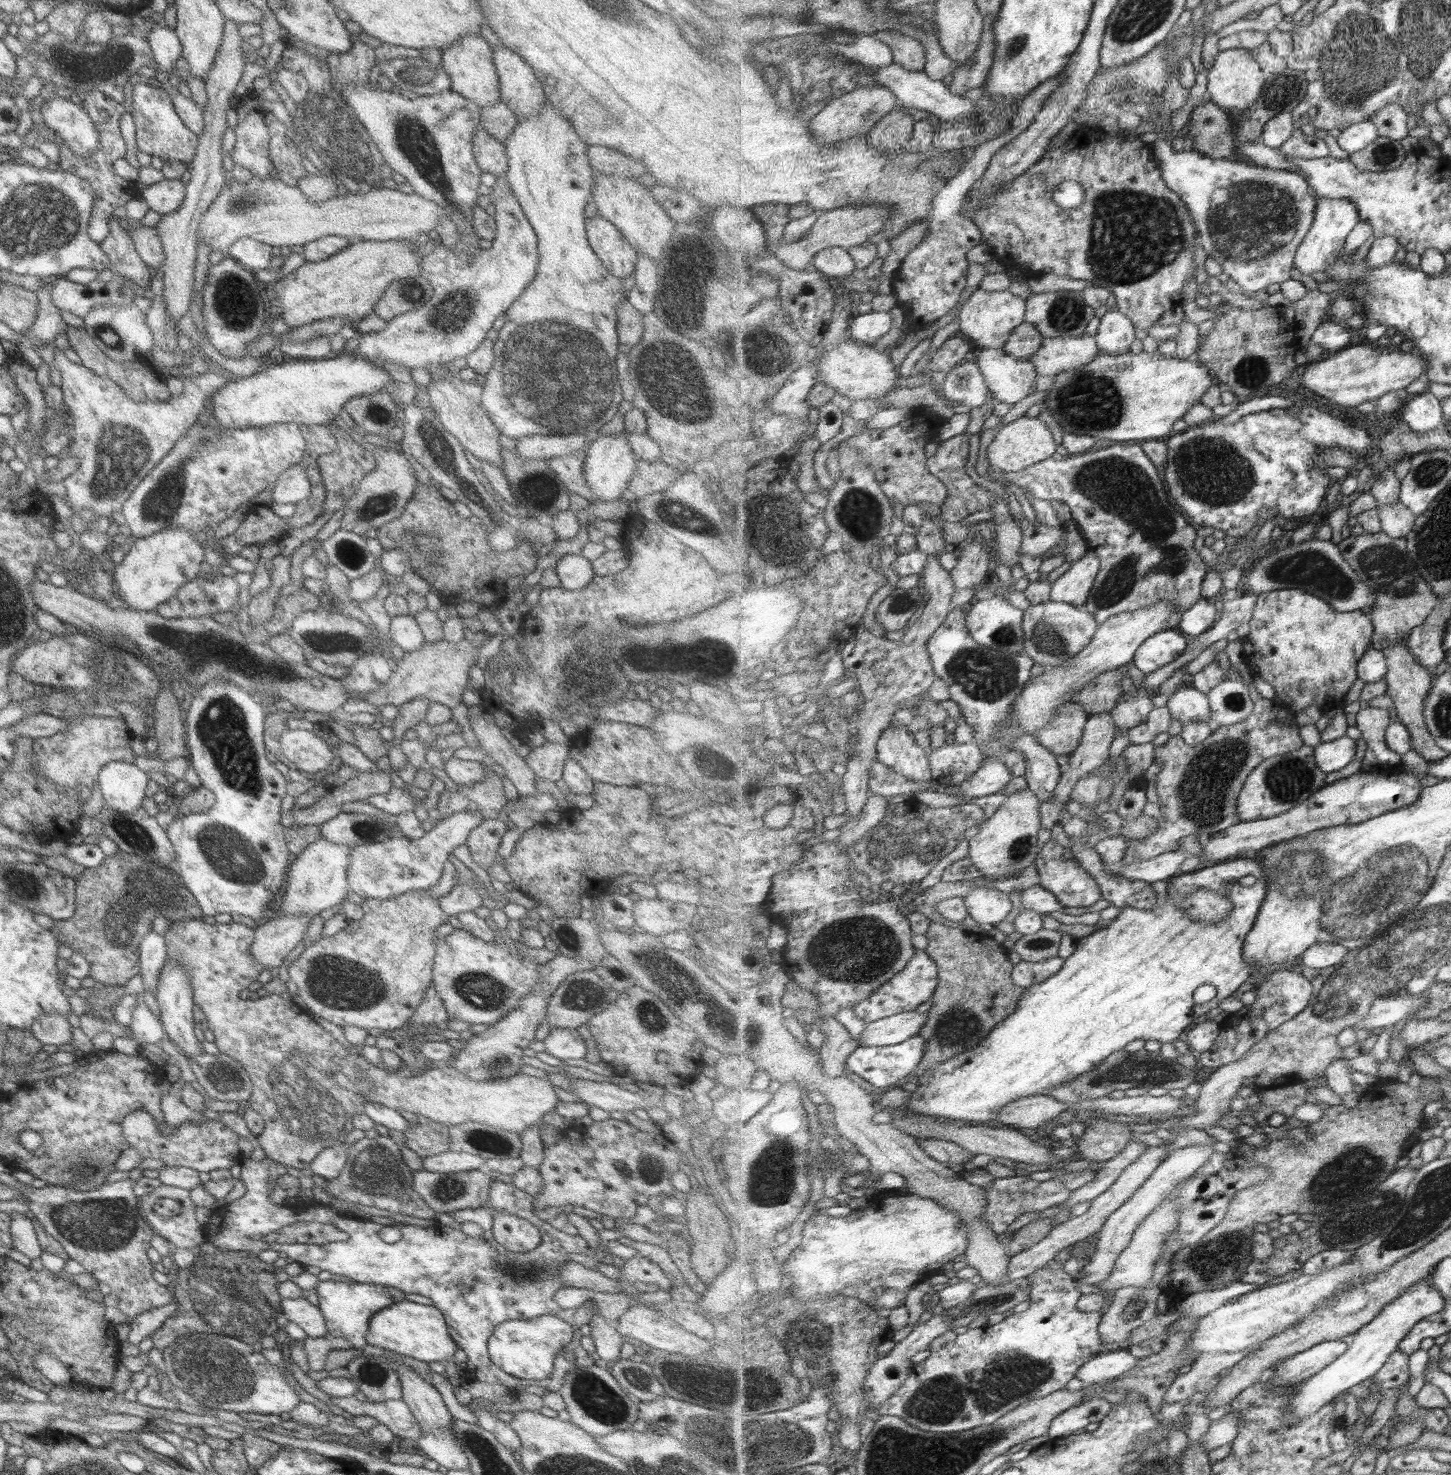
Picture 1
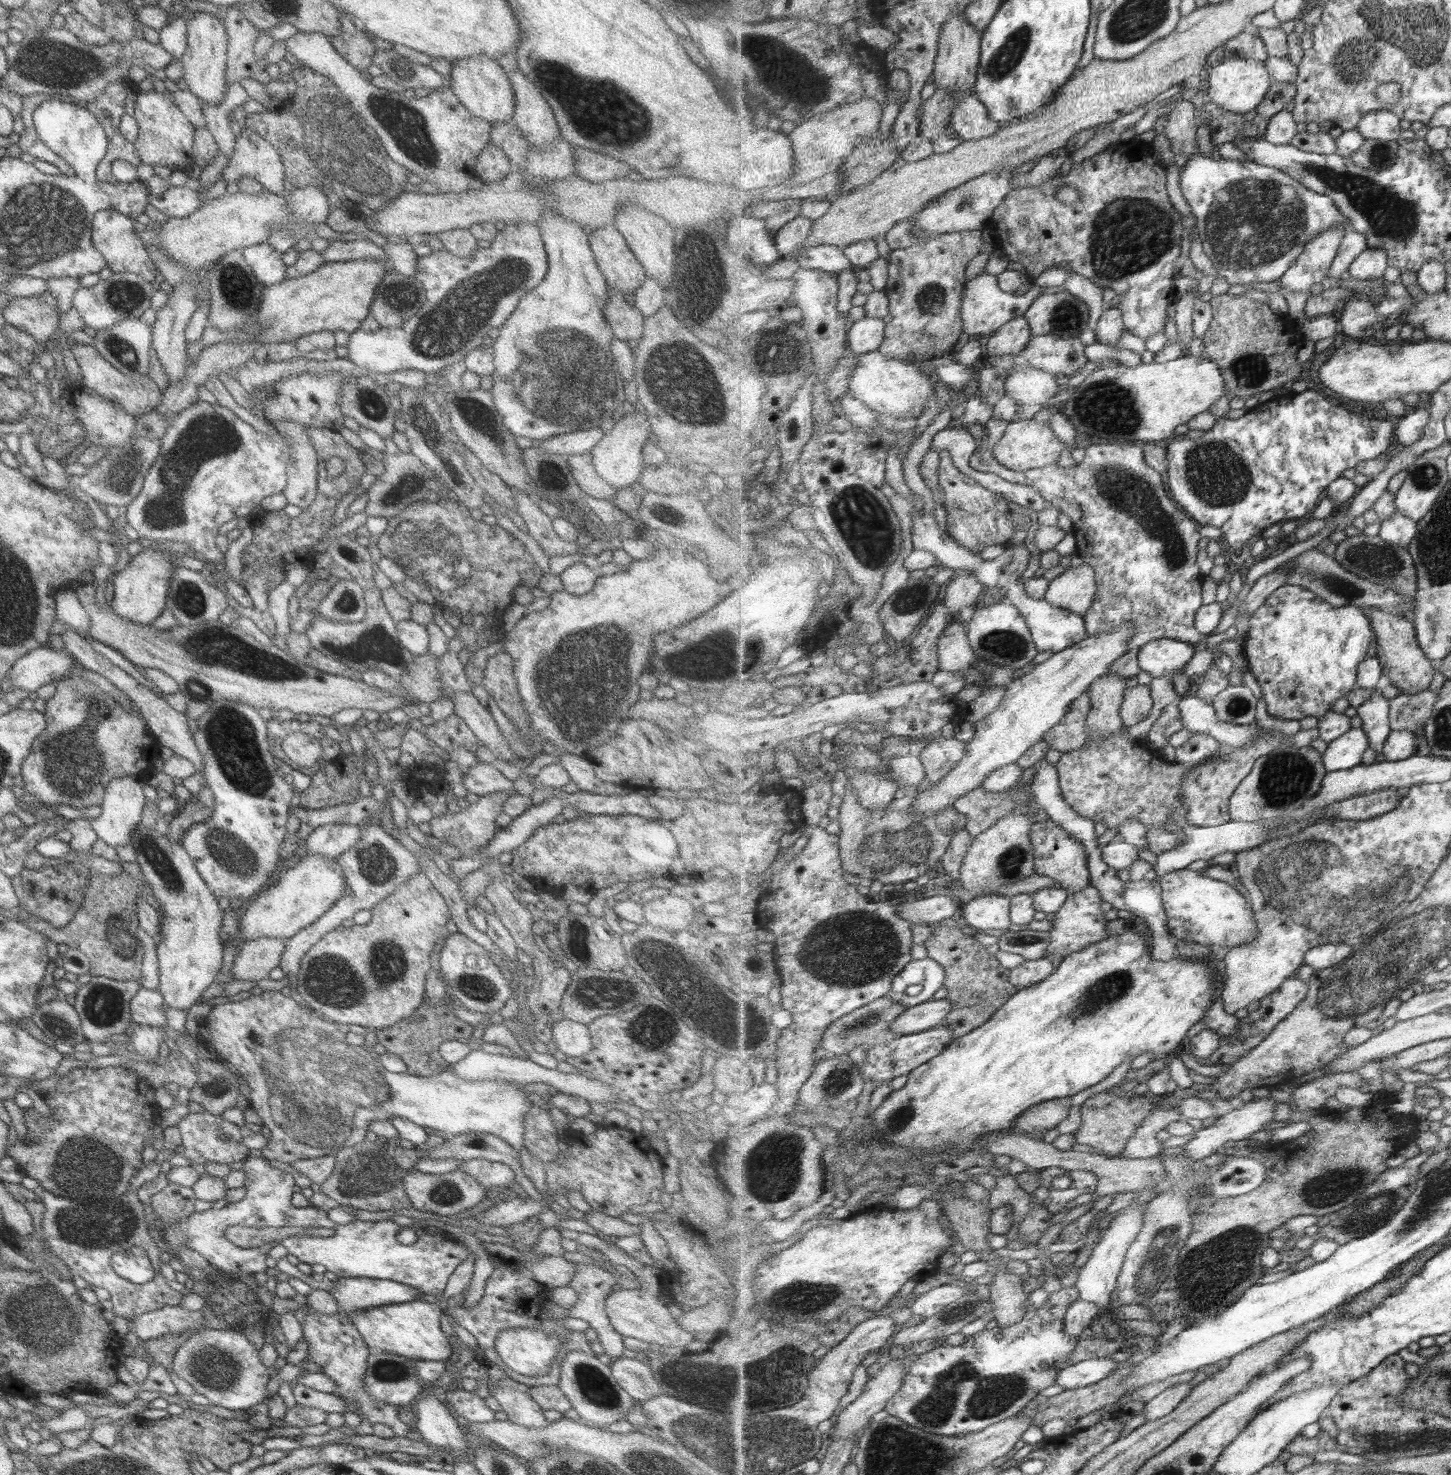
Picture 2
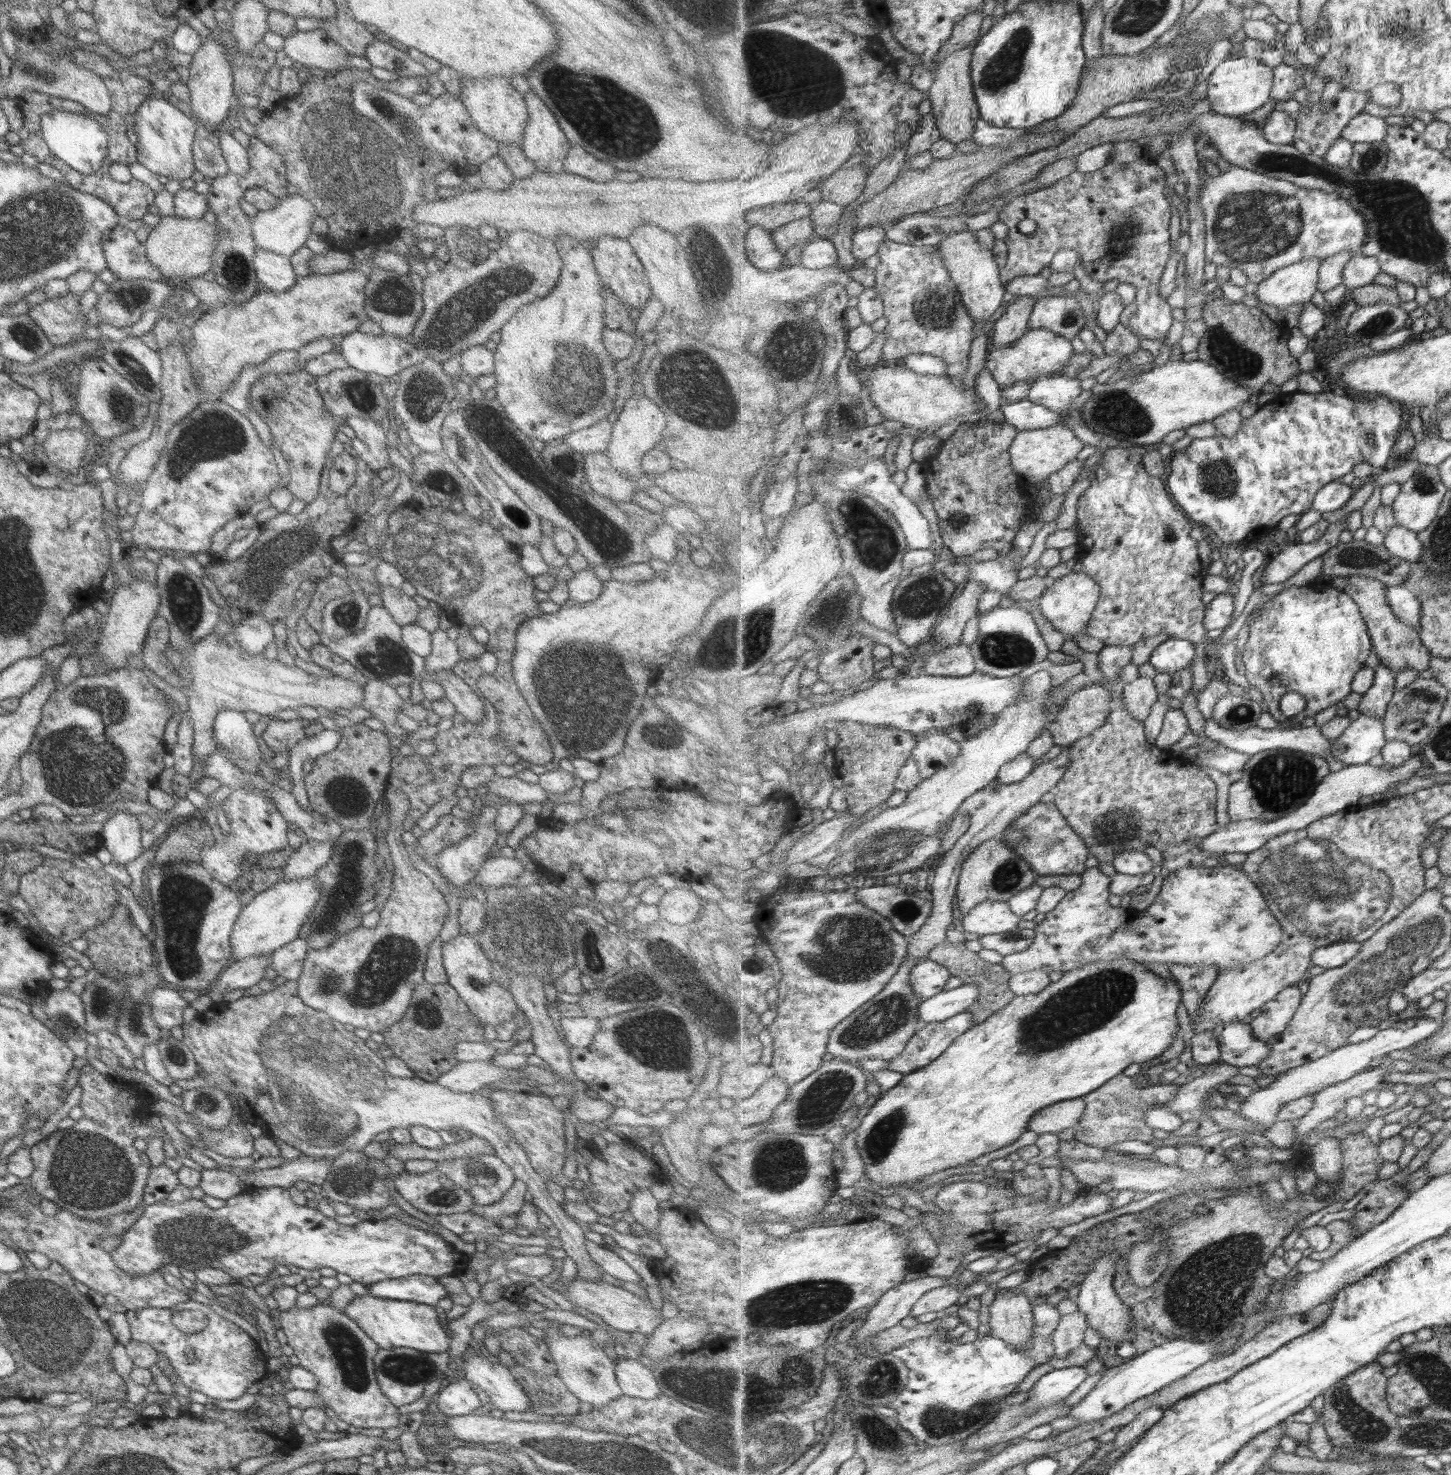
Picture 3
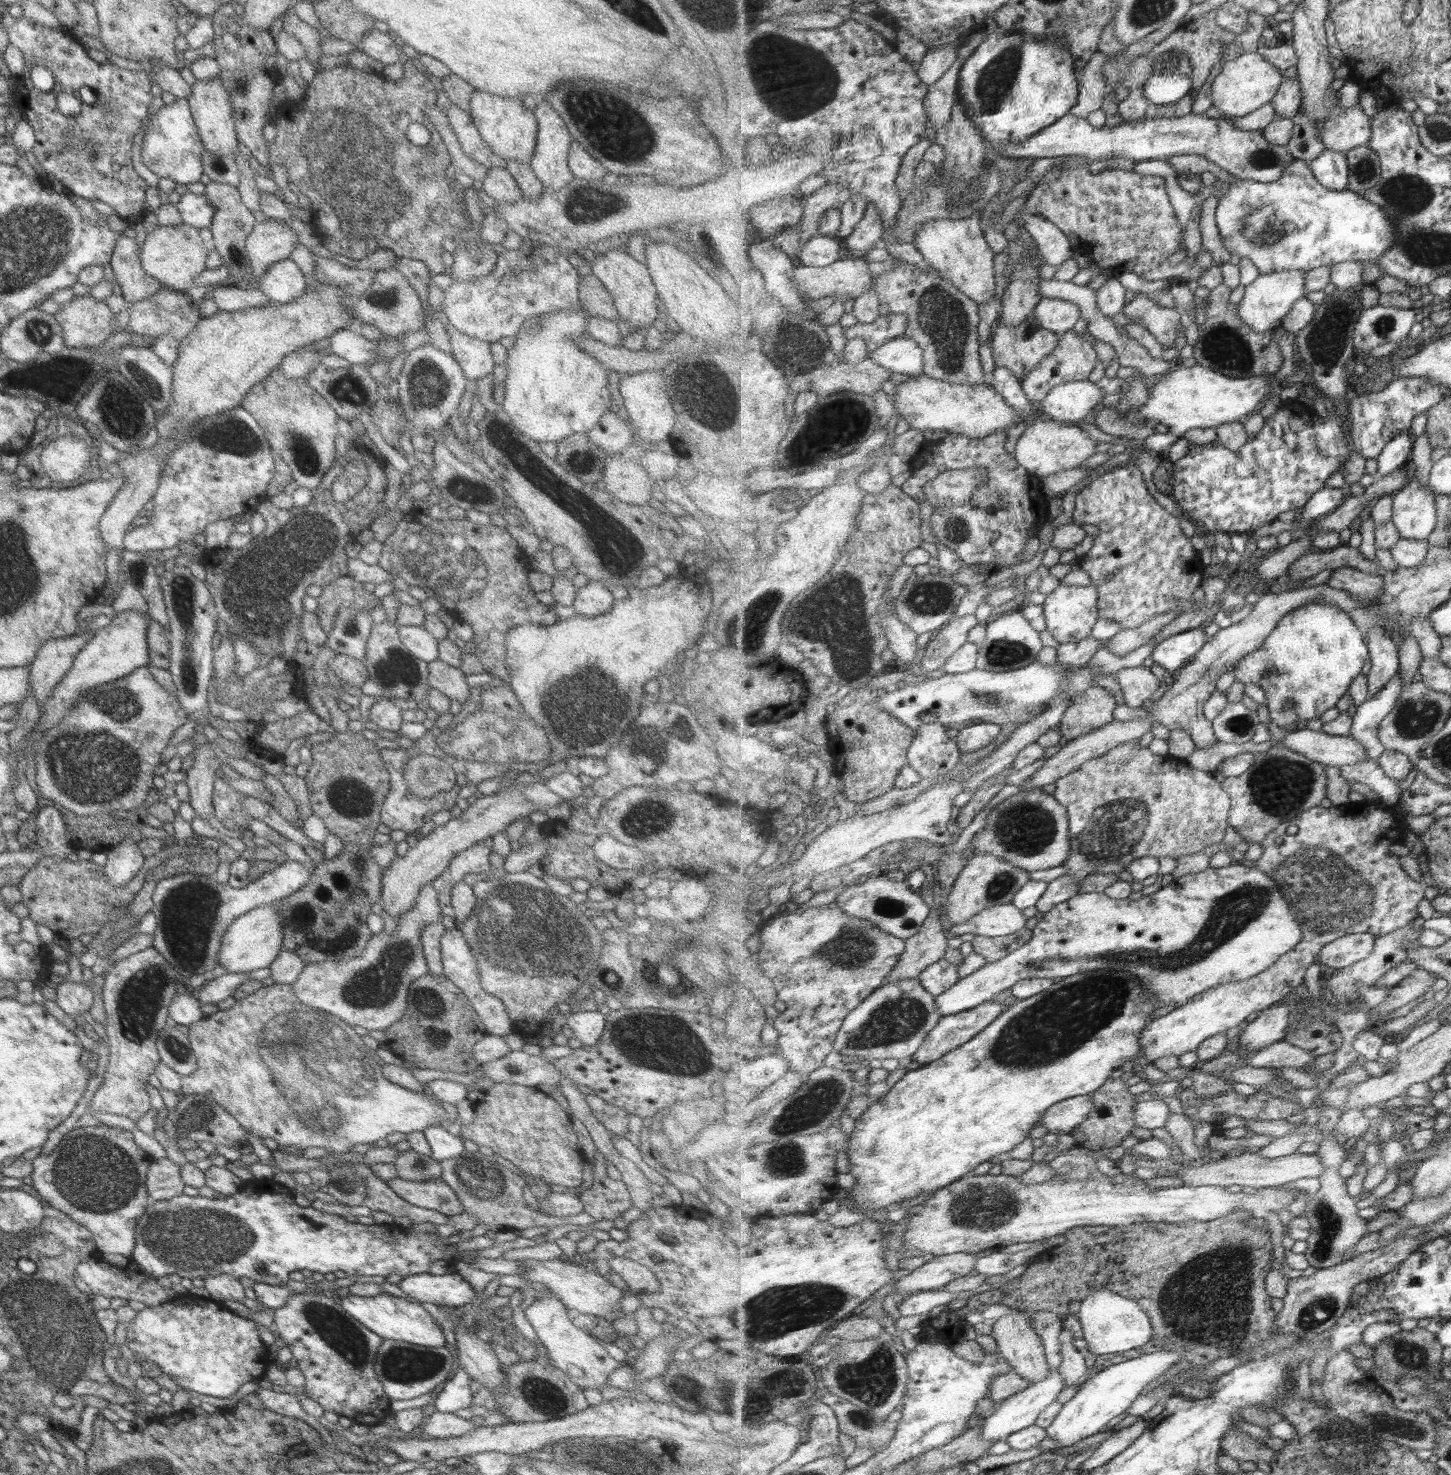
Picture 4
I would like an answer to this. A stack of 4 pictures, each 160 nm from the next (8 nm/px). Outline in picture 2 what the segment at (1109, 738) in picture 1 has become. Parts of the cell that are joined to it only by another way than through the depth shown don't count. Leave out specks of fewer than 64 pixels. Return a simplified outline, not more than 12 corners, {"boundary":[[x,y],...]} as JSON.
{"boundary":[[1109,671],[1089,690],[1087,745],[1120,731],[1127,679]]}

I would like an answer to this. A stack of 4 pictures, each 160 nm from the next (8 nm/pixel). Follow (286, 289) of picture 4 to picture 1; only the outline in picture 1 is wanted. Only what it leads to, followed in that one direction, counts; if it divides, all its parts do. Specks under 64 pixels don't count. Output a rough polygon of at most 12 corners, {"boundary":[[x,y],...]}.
{"boundary":[[240,238],[228,256],[246,271],[267,269],[269,245]]}

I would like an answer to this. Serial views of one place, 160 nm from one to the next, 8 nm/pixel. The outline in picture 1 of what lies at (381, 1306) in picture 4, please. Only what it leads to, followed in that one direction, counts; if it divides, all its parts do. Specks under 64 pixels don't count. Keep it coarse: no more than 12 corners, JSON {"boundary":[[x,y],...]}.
{"boundary":[[398,1301],[369,1318],[365,1343],[421,1362],[456,1345],[433,1305]]}

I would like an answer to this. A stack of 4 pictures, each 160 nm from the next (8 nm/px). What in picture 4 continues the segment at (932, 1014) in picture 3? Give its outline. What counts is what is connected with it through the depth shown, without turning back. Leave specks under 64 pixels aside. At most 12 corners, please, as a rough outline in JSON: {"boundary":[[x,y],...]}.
{"boundary":[[1253,863],[1140,900],[1080,893],[935,998],[1136,976],[1157,1008],[1269,970],[1304,940]]}

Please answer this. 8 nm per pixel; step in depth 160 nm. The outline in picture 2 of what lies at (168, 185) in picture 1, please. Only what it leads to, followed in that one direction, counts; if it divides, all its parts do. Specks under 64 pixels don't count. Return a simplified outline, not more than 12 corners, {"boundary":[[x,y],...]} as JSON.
{"boundary":[[172,186],[148,203],[166,217],[183,218],[200,207],[197,191]]}

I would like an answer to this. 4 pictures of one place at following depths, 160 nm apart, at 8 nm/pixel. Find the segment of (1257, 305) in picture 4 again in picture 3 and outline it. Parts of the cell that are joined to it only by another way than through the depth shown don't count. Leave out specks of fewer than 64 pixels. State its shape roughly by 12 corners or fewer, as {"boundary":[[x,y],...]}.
{"boundary":[[1322,262],[1279,269],[1257,285],[1263,304],[1283,310],[1311,302]]}

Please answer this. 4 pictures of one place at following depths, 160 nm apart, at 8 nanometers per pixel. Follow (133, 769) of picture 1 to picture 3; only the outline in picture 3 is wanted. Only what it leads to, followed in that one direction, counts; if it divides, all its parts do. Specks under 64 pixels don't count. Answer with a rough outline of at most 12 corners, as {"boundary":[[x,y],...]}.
{"boundary":[[118,810],[103,822],[99,847],[124,868],[142,852],[135,814]]}

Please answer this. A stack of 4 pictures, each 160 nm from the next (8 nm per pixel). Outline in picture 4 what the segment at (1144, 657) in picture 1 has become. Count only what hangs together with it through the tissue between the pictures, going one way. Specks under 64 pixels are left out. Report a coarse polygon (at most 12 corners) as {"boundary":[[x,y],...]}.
{"boundary":[[1197,627],[1160,642],[1151,657],[1171,677],[1207,640]]}

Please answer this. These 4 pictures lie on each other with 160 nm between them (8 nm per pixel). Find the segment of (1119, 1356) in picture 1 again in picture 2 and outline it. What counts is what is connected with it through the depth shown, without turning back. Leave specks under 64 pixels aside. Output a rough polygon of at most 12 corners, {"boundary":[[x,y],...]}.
{"boundary":[[1111,1358],[1085,1360],[1057,1374],[1057,1385],[1087,1387],[1111,1376]]}

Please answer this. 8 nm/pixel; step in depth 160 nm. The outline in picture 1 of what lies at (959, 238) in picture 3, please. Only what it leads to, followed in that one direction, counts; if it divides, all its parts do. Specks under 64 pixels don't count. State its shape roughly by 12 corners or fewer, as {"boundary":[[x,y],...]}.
{"boundary":[[977,289],[960,331],[977,349],[1001,349],[1026,321],[1027,299]]}

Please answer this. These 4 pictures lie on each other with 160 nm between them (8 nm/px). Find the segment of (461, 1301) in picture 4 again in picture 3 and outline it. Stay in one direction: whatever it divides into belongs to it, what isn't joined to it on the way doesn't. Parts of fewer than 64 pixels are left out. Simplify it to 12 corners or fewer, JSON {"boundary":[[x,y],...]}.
{"boundary":[[418,1274],[368,1285],[377,1298],[434,1306],[443,1285]]}

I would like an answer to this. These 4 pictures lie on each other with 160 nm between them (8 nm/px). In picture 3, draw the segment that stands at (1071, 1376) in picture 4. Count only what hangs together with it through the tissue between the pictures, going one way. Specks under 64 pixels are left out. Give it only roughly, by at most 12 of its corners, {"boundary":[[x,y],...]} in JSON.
{"boundary":[[1080,1309],[1063,1315],[1051,1337],[1054,1357],[1069,1357],[1083,1345],[1089,1327]]}

